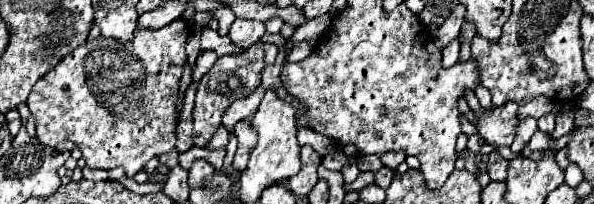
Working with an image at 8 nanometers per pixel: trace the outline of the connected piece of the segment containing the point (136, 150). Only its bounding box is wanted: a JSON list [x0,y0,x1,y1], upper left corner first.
[26,18,190,178]

